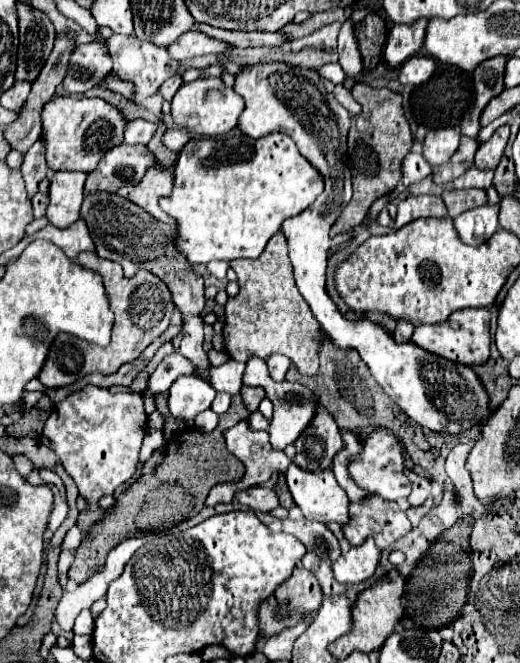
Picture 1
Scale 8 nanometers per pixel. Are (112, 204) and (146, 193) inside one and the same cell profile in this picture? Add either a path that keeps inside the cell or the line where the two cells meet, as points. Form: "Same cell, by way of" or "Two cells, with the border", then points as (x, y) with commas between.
Two cells, with the border (116, 193), (128, 199), (131, 203), (135, 203), (141, 209), (147, 210), (149, 215), (152, 215), (155, 219), (168, 223), (172, 230), (176, 232)

